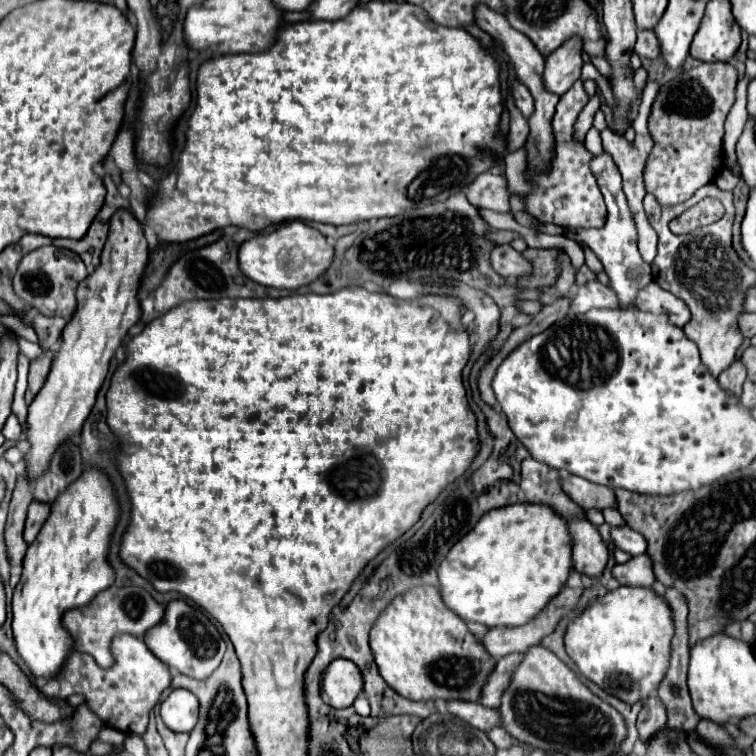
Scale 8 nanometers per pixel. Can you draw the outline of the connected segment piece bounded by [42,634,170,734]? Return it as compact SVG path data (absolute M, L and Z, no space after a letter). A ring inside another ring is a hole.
M128 634L116 636L116 640L112 640L112 656L114 666L100 668L92 656L72 652L72 656L68 656L68 668L64 668L64 676L48 680L42 692L62 700L72 694L82 694L86 696L92 712L98 714L106 726L112 726L124 734L144 734L150 710L156 706L160 694L170 686L168 666L148 650L142 638Z

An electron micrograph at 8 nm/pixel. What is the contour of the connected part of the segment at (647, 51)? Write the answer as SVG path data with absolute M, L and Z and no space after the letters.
M638 30L638 40L634 46L634 52L640 58L658 58L660 56L660 42L656 40L656 34Z

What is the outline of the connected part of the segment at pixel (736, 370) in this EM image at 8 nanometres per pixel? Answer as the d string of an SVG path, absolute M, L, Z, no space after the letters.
M736 358L736 360L718 376L720 386L732 390L736 396L742 394L742 384L744 384L744 380L746 380L746 368L744 368L744 364L740 364L740 358Z

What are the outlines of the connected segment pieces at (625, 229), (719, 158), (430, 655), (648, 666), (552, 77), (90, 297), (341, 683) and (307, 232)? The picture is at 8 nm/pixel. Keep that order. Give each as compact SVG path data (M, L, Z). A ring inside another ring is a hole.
M608 154L596 156L590 162L590 168L592 168L596 180L598 180L600 192L602 192L602 196L606 200L606 206L608 206L606 226L604 228L590 228L590 230L570 228L570 230L566 230L566 236L572 238L572 240L580 240L580 242L588 244L594 250L594 254L604 264L604 270L606 270L606 274L610 278L612 290L618 294L622 304L630 306L632 300L636 298L636 292L652 282L652 270L650 270L650 264L646 264L638 254L638 248L636 248L636 242L638 242L636 224L632 220L630 208L628 208L628 200L626 200L626 196L622 192L622 178L620 178L620 172L618 172L612 156L608 156Z
M702 62L666 82L652 104L648 128L654 138L644 180L660 204L672 206L690 198L700 186L714 182L724 168L724 120L734 104L738 72L728 62Z
M418 586L402 596L396 596L372 626L370 648L380 668L380 674L390 684L390 688L400 696L416 702L420 700L478 702L482 696L484 680L488 680L488 672L492 672L492 664L494 664L492 656L484 652L480 638L476 638L468 630L468 626L464 624L464 620L460 620L460 616L456 616L450 608L444 608L444 602L440 600L440 592L432 586Z
M620 586L614 592L598 596L580 618L576 618L564 636L566 652L578 664L580 672L626 704L648 698L664 680L668 656L672 652L674 620L672 608L652 588Z
M572 36L572 40L564 42L560 48L556 48L556 52L552 52L546 58L544 70L546 90L562 96L580 78L580 68L582 68L582 44L578 36Z
M118 208L110 220L110 232L100 254L100 264L86 276L76 290L78 308L72 320L62 332L62 346L56 352L52 370L40 394L28 406L28 442L26 472L34 480L38 478L62 440L82 430L88 418L96 394L108 374L110 358L116 348L122 346L128 330L140 320L142 308L138 302L138 286L148 262L148 242L142 224L130 214L128 208Z
M336 658L322 674L320 692L322 700L332 708L348 708L362 692L364 680L360 676L360 668L346 658Z
M294 220L294 222L282 224L278 230L270 234L258 234L246 240L240 246L238 260L240 260L240 270L254 282L272 286L272 288L296 290L300 286L312 284L330 268L334 260L334 246L316 228L300 220Z

